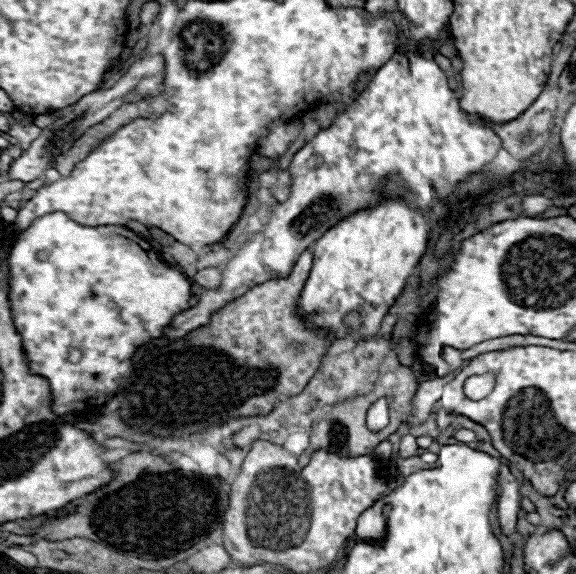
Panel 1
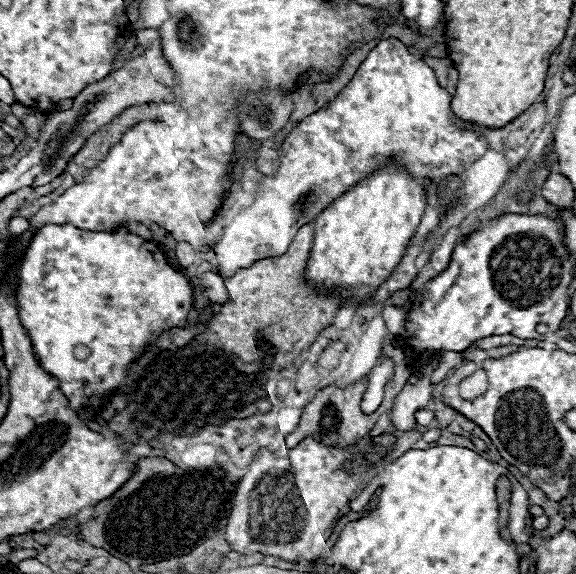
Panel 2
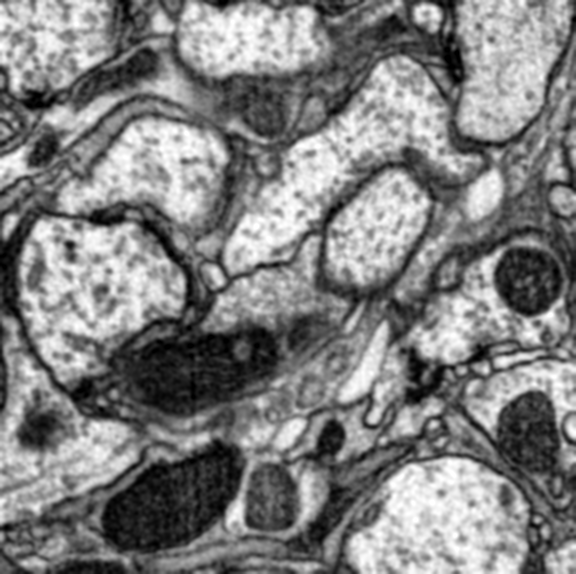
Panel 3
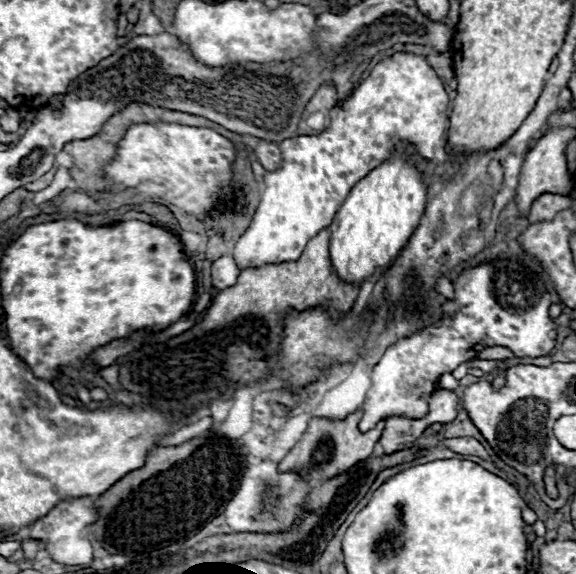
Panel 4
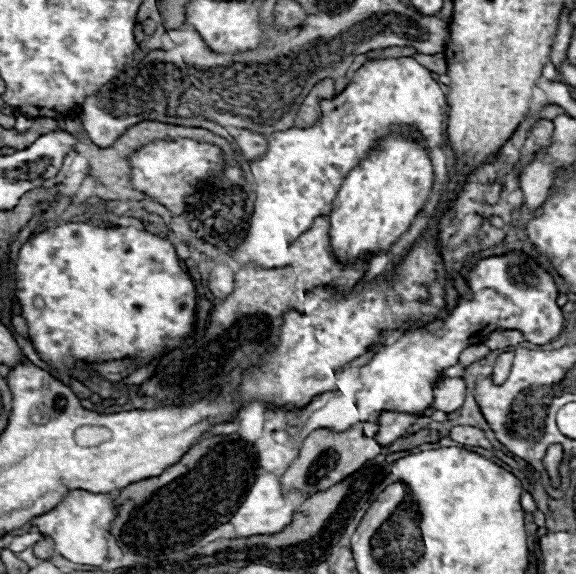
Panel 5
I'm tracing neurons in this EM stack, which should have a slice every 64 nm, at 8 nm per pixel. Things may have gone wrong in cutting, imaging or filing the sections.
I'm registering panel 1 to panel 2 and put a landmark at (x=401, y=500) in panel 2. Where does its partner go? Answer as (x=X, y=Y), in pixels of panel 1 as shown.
(x=404, y=519)

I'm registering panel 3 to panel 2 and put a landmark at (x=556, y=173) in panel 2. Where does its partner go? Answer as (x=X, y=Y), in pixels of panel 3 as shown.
(x=561, y=184)

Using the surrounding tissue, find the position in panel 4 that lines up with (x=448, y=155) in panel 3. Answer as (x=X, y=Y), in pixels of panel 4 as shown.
(x=441, y=156)

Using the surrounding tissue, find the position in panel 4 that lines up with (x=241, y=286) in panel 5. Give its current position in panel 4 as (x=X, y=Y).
(x=245, y=278)

